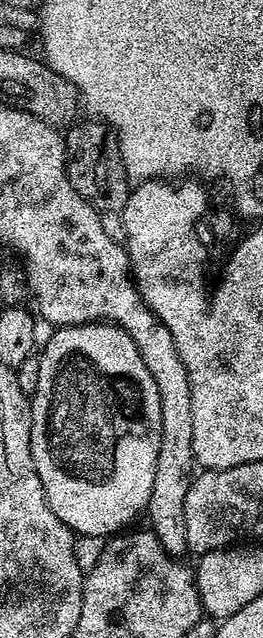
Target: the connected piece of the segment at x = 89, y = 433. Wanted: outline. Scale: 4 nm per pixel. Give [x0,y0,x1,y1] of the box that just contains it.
[31,322,163,538]

